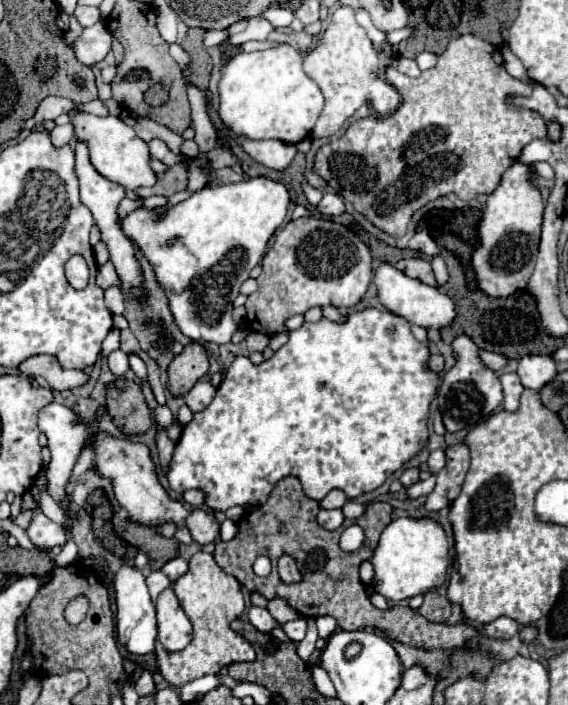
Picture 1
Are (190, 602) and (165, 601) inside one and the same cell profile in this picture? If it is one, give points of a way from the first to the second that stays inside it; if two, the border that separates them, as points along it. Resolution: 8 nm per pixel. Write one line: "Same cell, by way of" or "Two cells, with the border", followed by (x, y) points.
Two cells, with the border (158, 639), (161, 641), (163, 649), (169, 653), (182, 651), (192, 641), (191, 622), (187, 615), (185, 615), (185, 611), (183, 611), (171, 586)

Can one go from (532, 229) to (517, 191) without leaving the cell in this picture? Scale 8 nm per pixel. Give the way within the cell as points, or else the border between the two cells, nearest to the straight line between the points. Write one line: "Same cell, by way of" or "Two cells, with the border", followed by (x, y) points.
Same cell, by way of (523, 209)

